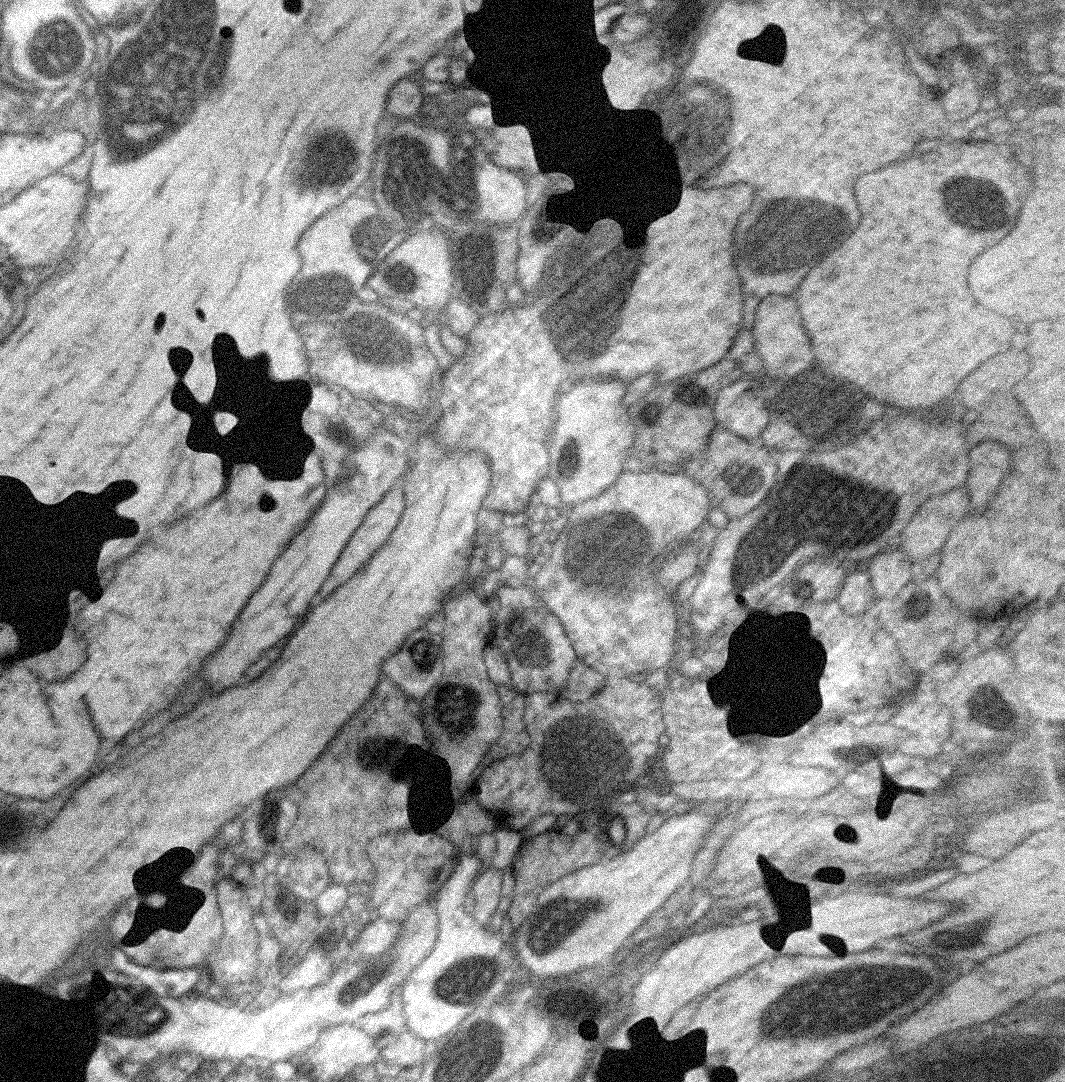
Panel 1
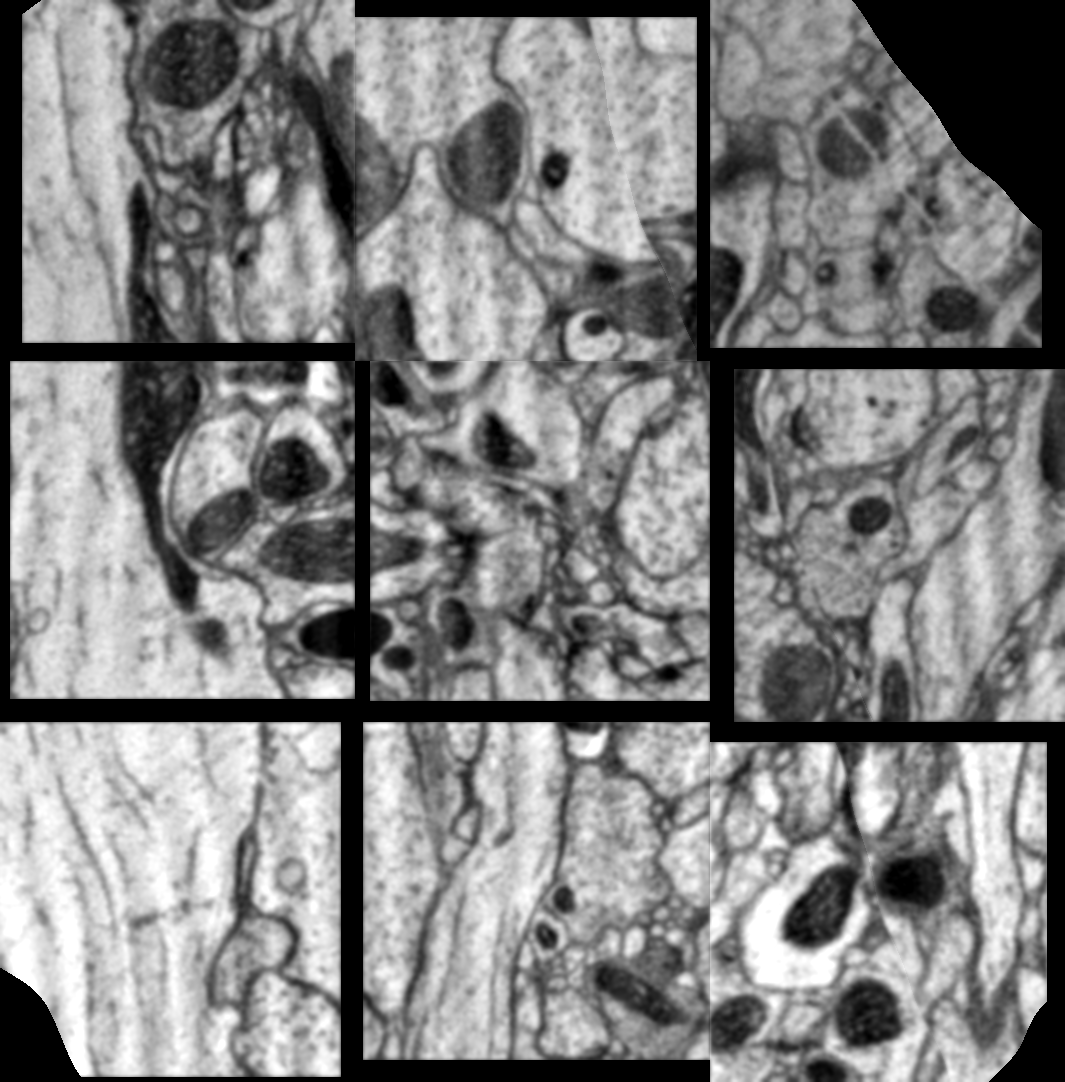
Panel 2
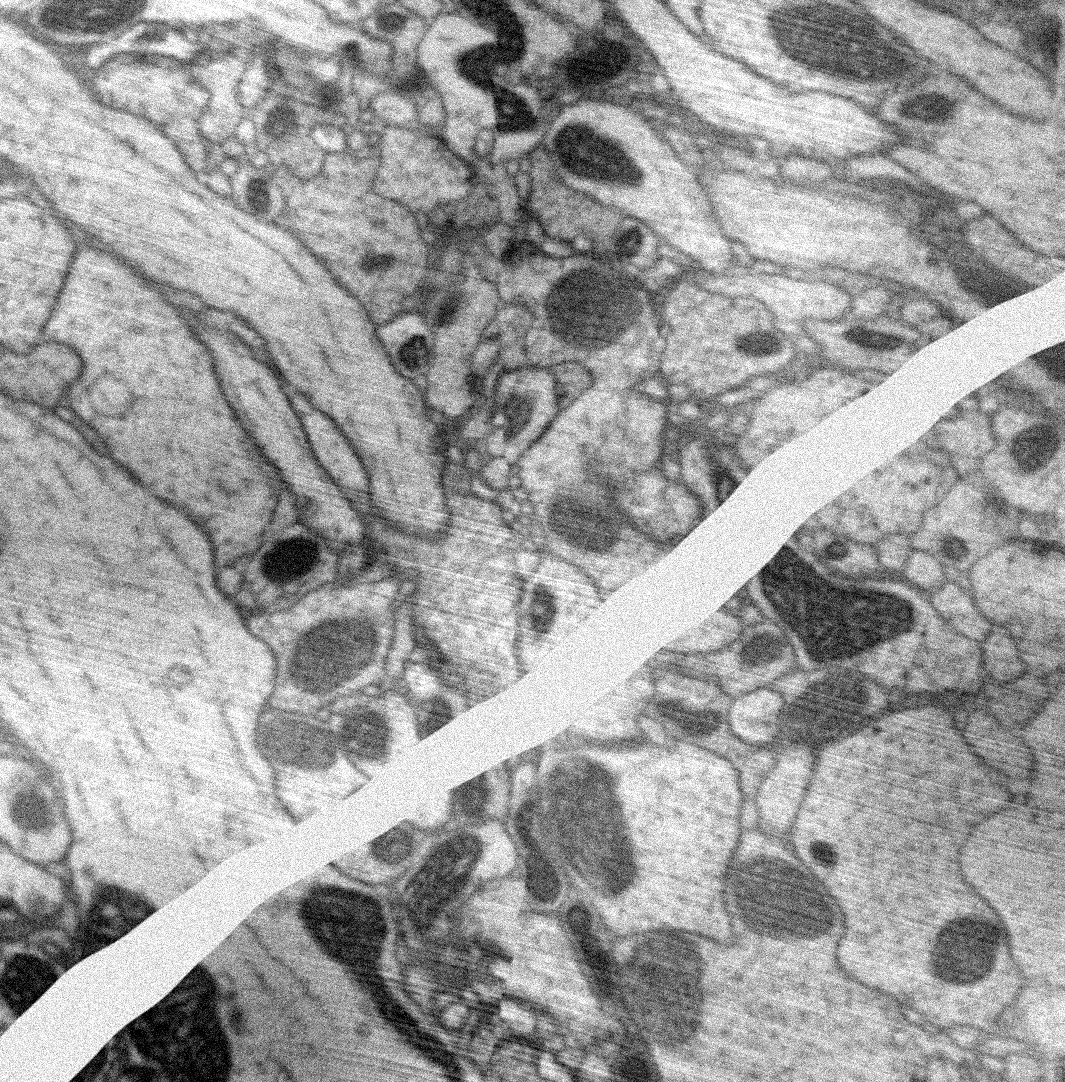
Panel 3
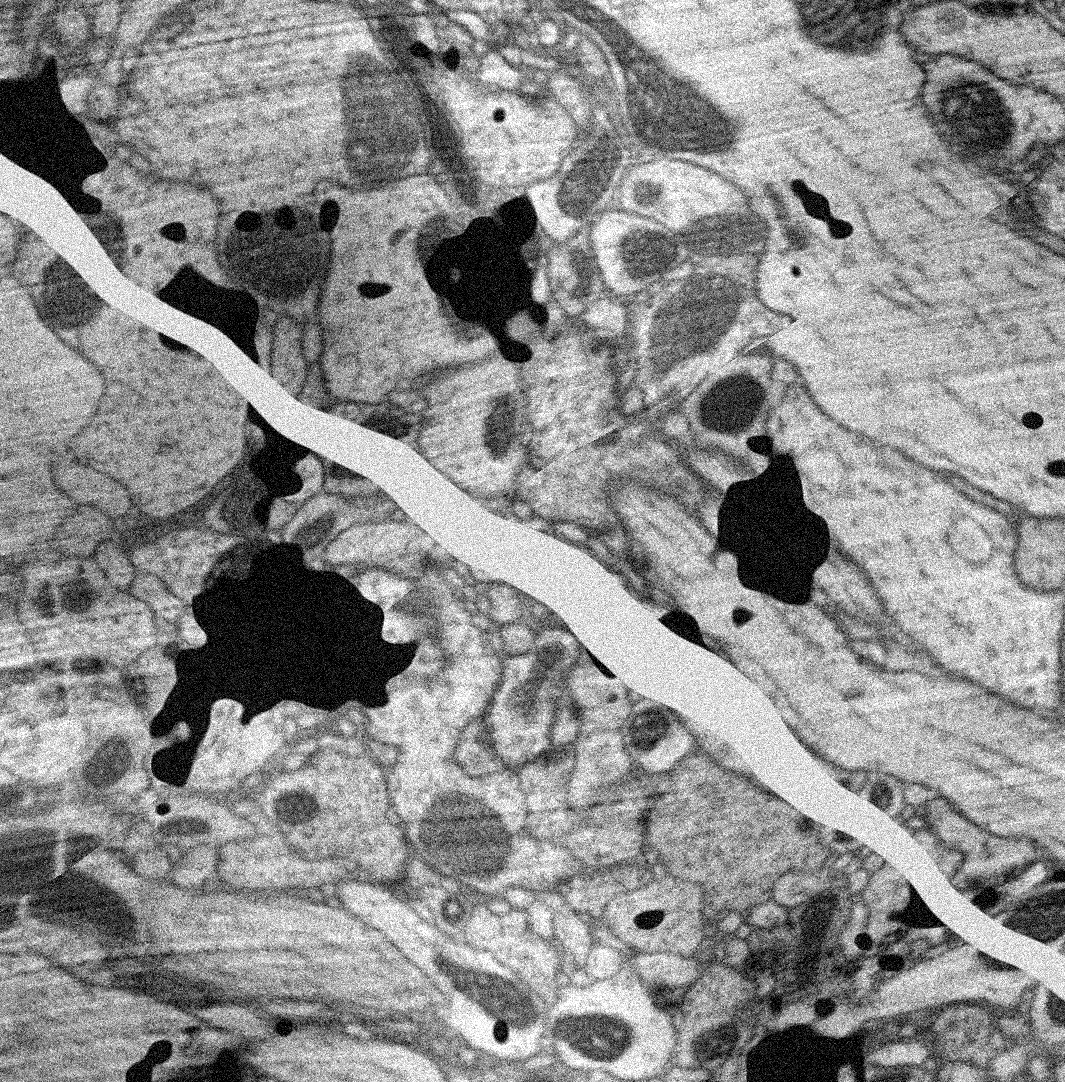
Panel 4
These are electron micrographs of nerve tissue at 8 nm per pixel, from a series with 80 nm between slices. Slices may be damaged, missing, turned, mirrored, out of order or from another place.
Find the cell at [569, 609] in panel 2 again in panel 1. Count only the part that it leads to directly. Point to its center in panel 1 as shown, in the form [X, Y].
[540, 654]

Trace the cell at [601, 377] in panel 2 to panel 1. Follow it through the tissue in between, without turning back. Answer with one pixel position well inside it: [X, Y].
[740, 477]

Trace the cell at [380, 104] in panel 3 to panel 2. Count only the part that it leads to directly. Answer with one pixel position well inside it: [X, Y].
[747, 874]

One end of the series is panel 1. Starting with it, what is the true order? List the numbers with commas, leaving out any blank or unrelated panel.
1, 3, 4, 2

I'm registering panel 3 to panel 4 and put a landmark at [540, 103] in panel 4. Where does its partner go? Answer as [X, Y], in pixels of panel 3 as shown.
[481, 945]

